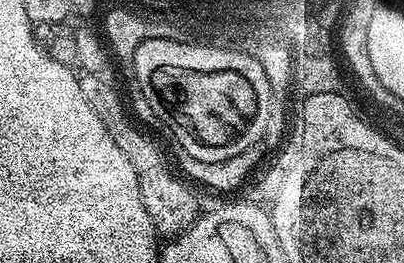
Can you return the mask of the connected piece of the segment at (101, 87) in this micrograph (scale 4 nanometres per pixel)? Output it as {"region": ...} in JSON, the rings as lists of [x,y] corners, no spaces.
{"region":[[[110,66],[92,67],[83,74],[80,73],[77,78],[77,87],[84,98],[84,103],[91,107],[107,138],[124,155],[132,171],[136,173],[144,211],[152,219],[155,233],[166,239],[176,237],[200,216],[198,201],[194,198],[193,191],[189,189],[191,186],[181,176],[178,178],[170,174],[170,169],[166,166],[166,157],[158,150],[157,143],[130,123],[117,90],[116,75]]]}

